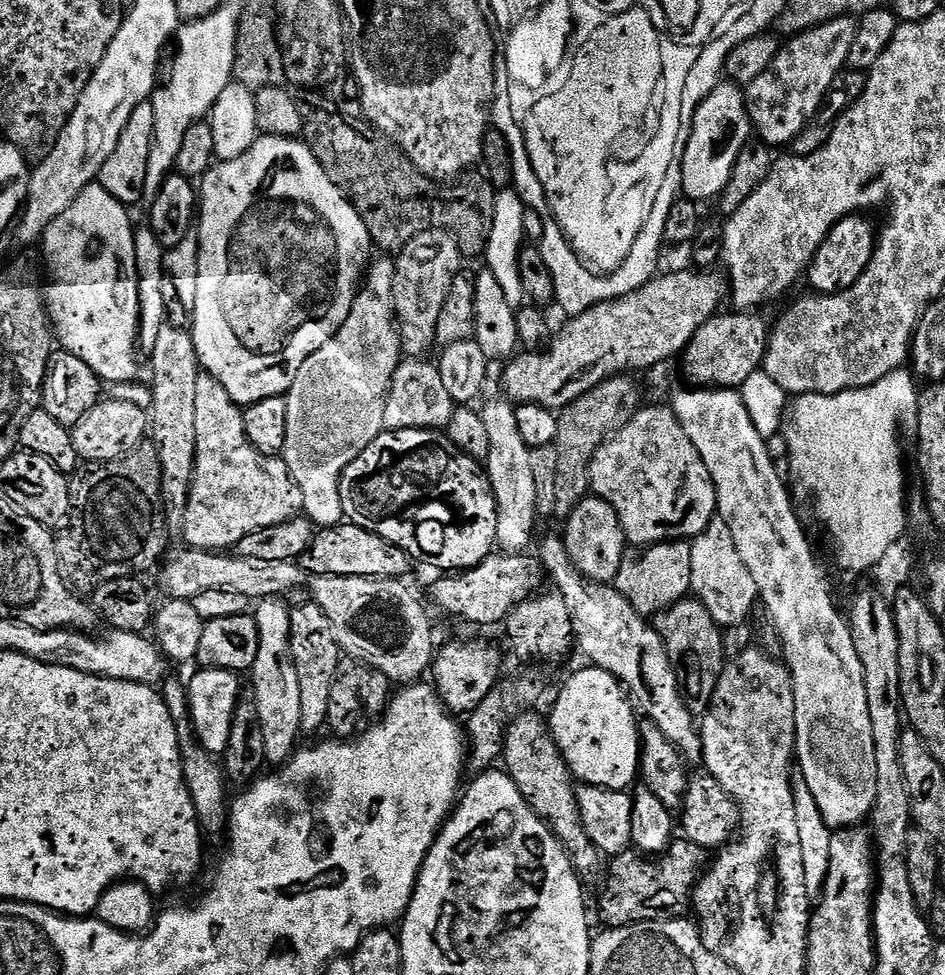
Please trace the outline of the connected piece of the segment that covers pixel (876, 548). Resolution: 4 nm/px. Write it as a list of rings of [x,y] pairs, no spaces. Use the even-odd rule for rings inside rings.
[[[902,367],[897,372],[886,374],[886,378],[874,382],[869,388],[855,388],[849,392],[839,392],[833,396],[807,392],[805,396],[795,397],[791,401],[790,411],[786,416],[788,464],[792,467],[793,474],[800,479],[801,486],[812,495],[812,500],[816,503],[816,516],[824,523],[824,528],[828,531],[829,538],[832,539],[832,552],[836,555],[836,562],[848,572],[864,572],[867,568],[868,571],[875,569],[886,550],[897,539],[905,535],[904,527],[907,526],[908,520],[910,521],[910,512],[906,507],[906,500],[904,504],[904,460],[900,457],[900,424],[911,425],[916,419],[918,387],[916,388],[915,382],[917,383],[913,373],[907,367]]]

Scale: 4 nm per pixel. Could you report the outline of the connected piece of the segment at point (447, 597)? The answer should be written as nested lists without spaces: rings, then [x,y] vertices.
[[[493,554],[478,566],[459,574],[448,574],[432,588],[432,600],[444,612],[469,620],[472,624],[500,624],[519,604],[531,600],[541,591],[540,583],[546,580],[544,565],[535,555]]]

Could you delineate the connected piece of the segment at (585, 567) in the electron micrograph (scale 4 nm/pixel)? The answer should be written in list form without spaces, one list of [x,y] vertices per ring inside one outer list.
[[[589,494],[567,516],[565,524],[568,525],[565,526],[564,532],[562,531],[562,539],[568,551],[568,558],[572,561],[573,566],[590,580],[615,581],[618,566],[622,566],[626,541],[614,506],[610,506],[595,494]]]

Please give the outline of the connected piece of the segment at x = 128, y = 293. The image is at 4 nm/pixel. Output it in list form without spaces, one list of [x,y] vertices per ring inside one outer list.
[[[93,182],[87,184],[78,194],[78,198],[74,198],[72,204],[50,222],[42,237],[44,264],[48,267],[49,278],[53,280],[53,284],[49,288],[47,285],[46,288],[46,307],[49,321],[54,329],[55,339],[63,351],[82,358],[82,362],[86,362],[86,366],[90,366],[90,370],[94,370],[101,381],[108,383],[109,380],[112,384],[124,384],[127,380],[135,378],[136,354],[138,355],[137,332],[140,328],[139,284],[135,264],[134,224],[128,221],[128,212],[129,209],[125,205],[118,203],[110,194],[106,194],[106,190],[101,184]]]

